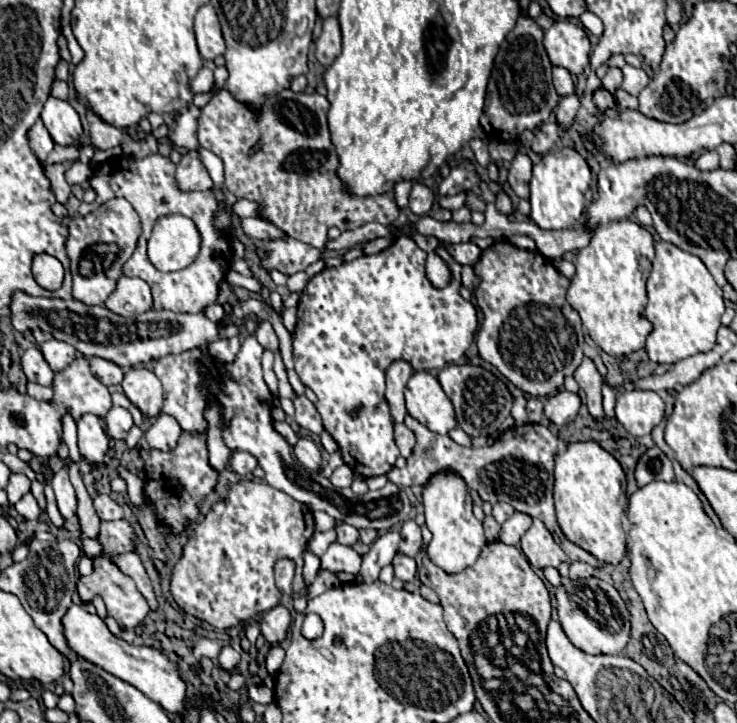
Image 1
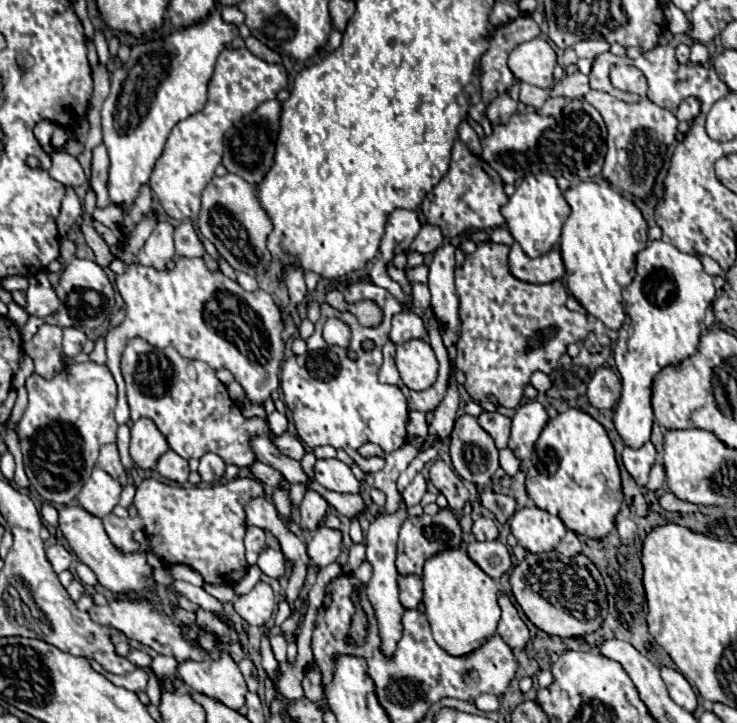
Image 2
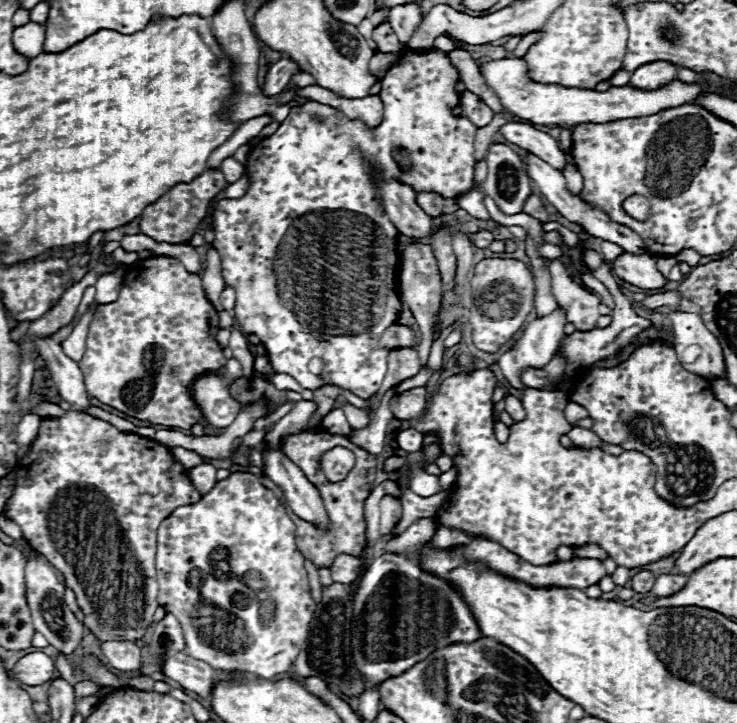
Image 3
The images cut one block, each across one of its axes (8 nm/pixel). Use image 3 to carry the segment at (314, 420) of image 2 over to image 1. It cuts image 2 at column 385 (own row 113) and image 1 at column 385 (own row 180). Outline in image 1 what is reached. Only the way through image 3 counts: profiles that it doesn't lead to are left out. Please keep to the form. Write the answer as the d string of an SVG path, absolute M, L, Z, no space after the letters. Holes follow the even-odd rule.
M398 236L386 250L374 256L360 256L352 262L340 264L338 268L324 268L308 282L298 302L298 324L292 334L296 374L302 384L318 396L316 410L322 416L326 432L340 446L344 462L364 478L386 474L398 458L398 448L392 434L394 424L388 404L384 402L386 368L394 360L406 360L414 370L444 368L446 364L456 364L461 360L474 342L478 318L474 304L460 296L462 266L450 256L446 244L440 244L436 252L452 270L452 282L442 290L434 288L426 278L426 252L420 250L412 238ZM356 406L362 406L360 416L350 418L348 412Z

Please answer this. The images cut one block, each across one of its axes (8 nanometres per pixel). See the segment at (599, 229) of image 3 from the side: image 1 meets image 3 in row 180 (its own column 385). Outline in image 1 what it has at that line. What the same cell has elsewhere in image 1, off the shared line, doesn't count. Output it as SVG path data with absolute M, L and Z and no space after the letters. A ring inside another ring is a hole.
M386 532L380 538L376 538L376 542L370 546L370 550L362 556L362 570L360 570L360 578L366 584L372 584L374 580L378 580L380 570L392 562L392 558L396 556L396 546L400 542L400 534L398 532Z

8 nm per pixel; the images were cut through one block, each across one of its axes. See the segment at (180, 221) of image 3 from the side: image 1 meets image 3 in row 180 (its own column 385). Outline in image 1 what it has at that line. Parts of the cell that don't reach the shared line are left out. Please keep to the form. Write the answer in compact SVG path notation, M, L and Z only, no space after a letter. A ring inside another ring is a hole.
M220 90L216 96L210 98L206 106L200 108L198 116L198 142L202 148L212 150L224 162L224 188L230 190L236 198L246 198L262 204L262 218L276 224L288 236L306 242L314 248L324 248L328 228L338 226L340 230L356 230L362 224L378 222L384 226L392 226L400 214L396 206L394 192L376 194L372 198L360 198L348 192L346 184L336 174L338 168L338 154L330 140L330 130L326 122L330 102L326 96L308 94L308 92L292 92L282 90L280 94L266 98L260 112L252 112L252 108L240 104L236 98L230 96L228 90ZM262 140L262 150L258 154L248 154L248 150Z

